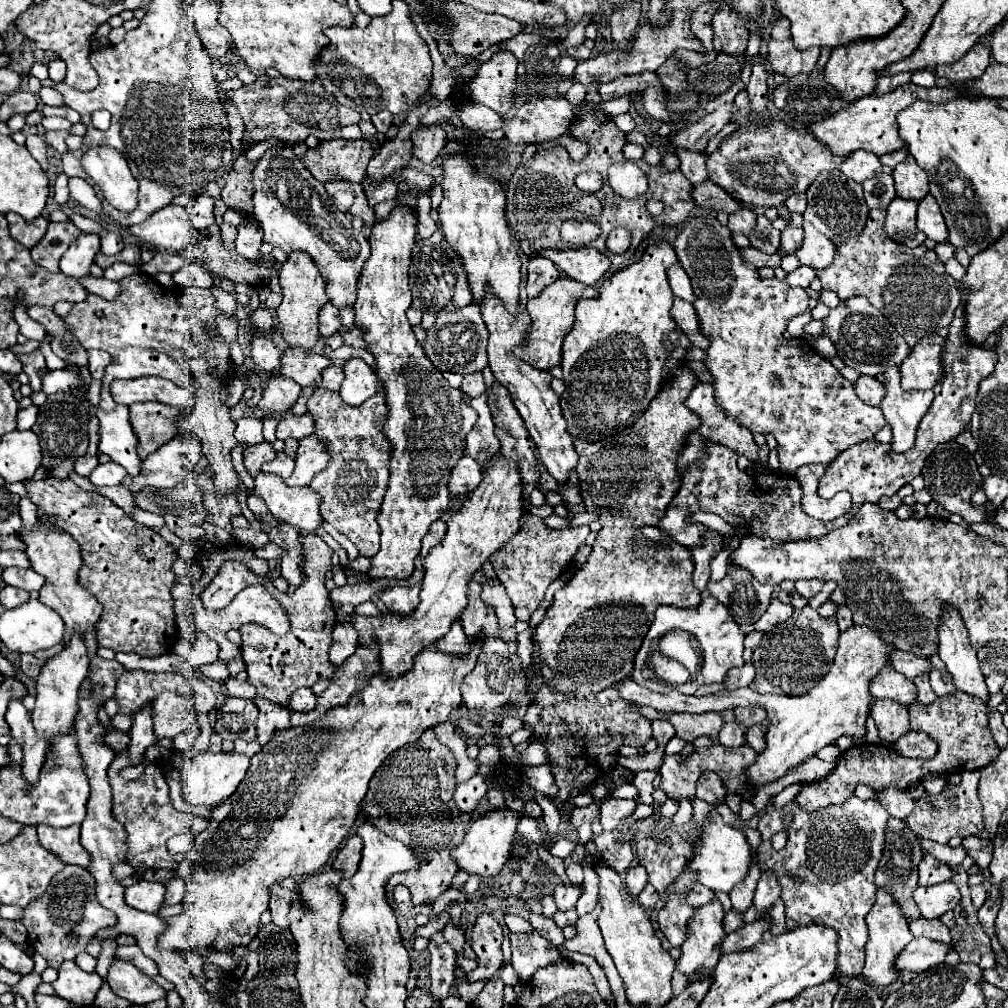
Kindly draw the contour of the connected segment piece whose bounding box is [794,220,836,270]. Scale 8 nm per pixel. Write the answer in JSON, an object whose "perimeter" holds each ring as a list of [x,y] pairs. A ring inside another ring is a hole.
{"perimeter":[[[804,220],[802,228],[804,228],[804,240],[802,240],[802,246],[794,252],[796,258],[800,260],[800,264],[808,264],[816,270],[826,268],[830,260],[834,260],[836,256],[834,244],[824,234],[820,234],[816,228],[812,228],[810,222]]]}

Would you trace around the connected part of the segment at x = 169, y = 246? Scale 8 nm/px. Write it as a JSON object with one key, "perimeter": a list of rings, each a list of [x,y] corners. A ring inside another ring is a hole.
{"perimeter":[[[168,204],[154,212],[144,222],[130,226],[130,232],[156,248],[172,252],[180,252],[198,240],[198,230],[190,224],[188,210],[178,204]]]}

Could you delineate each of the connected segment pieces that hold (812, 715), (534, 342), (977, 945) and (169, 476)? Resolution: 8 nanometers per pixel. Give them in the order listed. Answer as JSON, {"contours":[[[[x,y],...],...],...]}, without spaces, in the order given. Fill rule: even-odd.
{"contours":[[[[852,626],[846,632],[840,634],[838,652],[830,666],[830,672],[818,686],[814,686],[804,696],[776,696],[776,694],[758,694],[750,688],[738,688],[738,690],[724,690],[720,694],[708,694],[708,696],[682,696],[676,690],[670,694],[658,694],[650,692],[646,688],[640,688],[636,682],[624,678],[618,688],[620,696],[624,700],[640,704],[640,706],[652,706],[662,714],[676,714],[676,712],[720,712],[720,706],[762,706],[768,712],[770,728],[766,732],[766,750],[758,754],[756,762],[748,768],[748,778],[754,786],[762,786],[770,780],[776,780],[786,774],[788,768],[802,764],[808,756],[814,756],[820,748],[834,744],[840,736],[850,738],[866,738],[864,722],[868,718],[868,706],[872,702],[870,696],[870,680],[888,666],[888,646],[880,638],[880,634],[866,626]]],[[[560,276],[560,280],[550,284],[544,292],[540,292],[540,296],[530,298],[528,306],[526,306],[526,310],[532,318],[532,328],[528,332],[528,344],[522,348],[516,348],[514,354],[538,370],[550,370],[552,366],[560,364],[562,340],[570,332],[570,326],[574,326],[576,302],[584,296],[598,296],[598,290],[594,286],[574,282],[568,276]]],[[[952,866],[954,876],[950,882],[954,882],[962,894],[960,904],[954,908],[956,914],[956,926],[950,930],[952,934],[952,946],[958,950],[962,962],[974,962],[980,968],[996,968],[994,952],[990,948],[990,938],[984,934],[976,908],[970,900],[970,886],[968,886],[968,872],[962,866]]],[[[196,436],[192,438],[174,438],[170,440],[168,444],[164,444],[158,452],[150,454],[144,462],[142,462],[142,468],[146,468],[146,472],[142,472],[142,476],[124,476],[122,478],[122,486],[128,488],[130,494],[136,494],[144,488],[174,488],[176,484],[180,484],[190,472],[198,472],[198,474],[208,474],[208,461],[202,455],[202,446],[200,446],[200,440]]]]}

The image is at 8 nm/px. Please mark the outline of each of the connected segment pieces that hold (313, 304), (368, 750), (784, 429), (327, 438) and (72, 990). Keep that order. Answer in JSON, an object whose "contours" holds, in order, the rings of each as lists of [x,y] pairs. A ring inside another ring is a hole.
{"contours":[[[[296,252],[288,258],[286,264],[280,266],[280,286],[282,286],[282,304],[276,308],[274,328],[290,348],[312,350],[320,338],[318,312],[328,302],[328,296],[324,290],[326,282],[320,276],[314,260],[310,260],[310,256],[304,252]]],[[[478,634],[472,640],[474,648],[468,656],[450,656],[426,648],[414,658],[414,666],[406,674],[394,680],[376,674],[366,688],[356,692],[346,704],[330,708],[314,724],[278,732],[278,736],[250,760],[250,768],[234,796],[212,810],[206,830],[196,836],[194,848],[186,854],[192,880],[182,902],[184,912],[166,920],[166,930],[158,936],[158,948],[206,958],[208,946],[222,952],[248,946],[260,928],[262,912],[268,910],[270,886],[288,876],[318,874],[330,854],[348,838],[360,810],[358,804],[382,760],[400,746],[416,742],[424,730],[444,722],[450,712],[462,704],[460,684],[466,674],[472,672],[482,644],[484,636]]],[[[714,216],[686,220],[680,226],[674,250],[692,280],[700,332],[710,340],[702,362],[714,378],[712,386],[716,404],[728,418],[736,420],[752,434],[772,434],[778,442],[778,460],[784,472],[794,474],[800,466],[812,462],[828,466],[846,448],[874,438],[874,434],[886,424],[882,410],[862,402],[854,392],[854,384],[848,382],[830,360],[820,358],[809,344],[802,345],[784,338],[788,322],[808,310],[808,294],[804,288],[790,288],[782,280],[760,278],[752,264],[742,262],[742,256],[730,238],[730,230]]],[[[316,388],[308,400],[308,412],[314,418],[314,436],[330,454],[328,466],[310,482],[310,486],[324,498],[320,508],[322,518],[354,542],[360,556],[372,558],[380,548],[380,528],[376,516],[390,476],[390,442],[382,434],[388,414],[384,392],[380,388],[378,394],[362,406],[348,408],[338,392]]],[[[74,962],[62,964],[62,968],[58,970],[58,980],[52,982],[58,996],[72,1000],[78,1006],[90,1006],[102,984],[104,980],[96,972],[88,974],[80,970]]]]}

